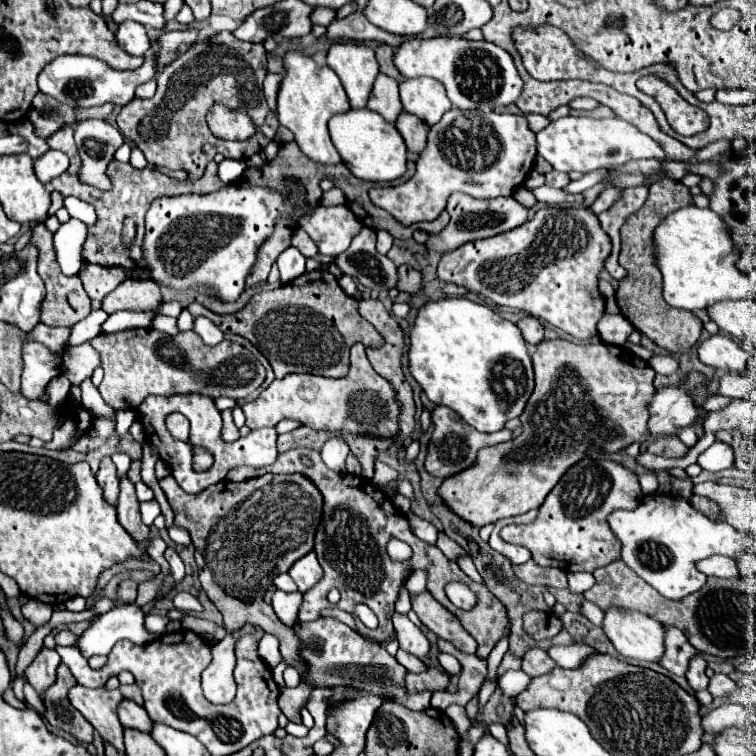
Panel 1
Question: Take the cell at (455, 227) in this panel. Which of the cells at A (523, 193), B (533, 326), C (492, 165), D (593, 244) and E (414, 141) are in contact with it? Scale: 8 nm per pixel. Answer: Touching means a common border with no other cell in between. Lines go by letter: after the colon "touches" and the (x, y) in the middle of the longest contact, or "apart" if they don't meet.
A: touches (519, 203)
B: apart
C: touches (478, 198)
D: touches (484, 238)
E: apart

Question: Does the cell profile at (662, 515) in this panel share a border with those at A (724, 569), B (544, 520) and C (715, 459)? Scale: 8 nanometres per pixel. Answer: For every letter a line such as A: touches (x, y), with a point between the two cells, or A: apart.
A: touches (707, 558)
B: touches (612, 529)
C: apart

